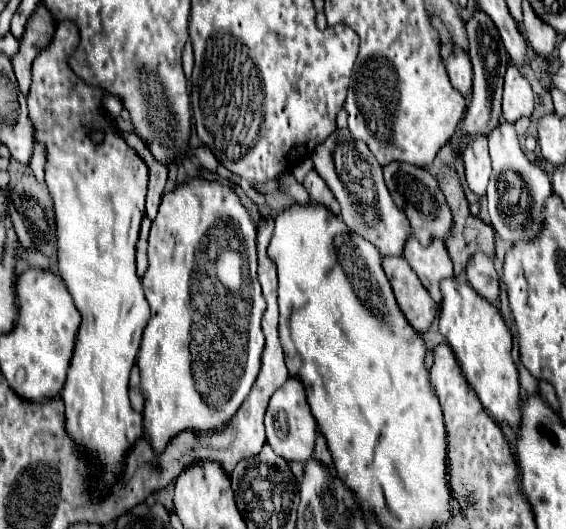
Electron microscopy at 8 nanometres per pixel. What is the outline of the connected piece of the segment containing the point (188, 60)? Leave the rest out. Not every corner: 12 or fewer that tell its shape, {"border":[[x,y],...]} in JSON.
{"border":[[188,41],[182,55],[185,77],[189,81],[194,67],[192,44]]}

